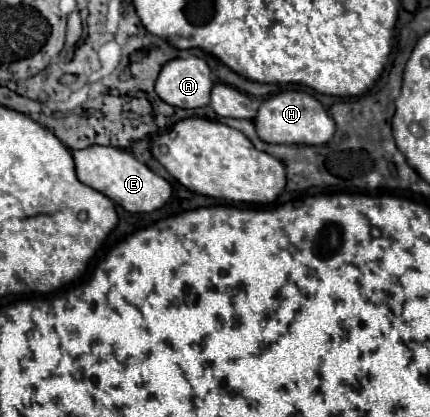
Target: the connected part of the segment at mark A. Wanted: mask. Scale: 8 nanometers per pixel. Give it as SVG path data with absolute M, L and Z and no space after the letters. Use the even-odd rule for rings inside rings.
M186 57L172 59L162 67L156 79L156 93L174 107L194 109L210 101L212 85L212 71L206 61L200 57Z

